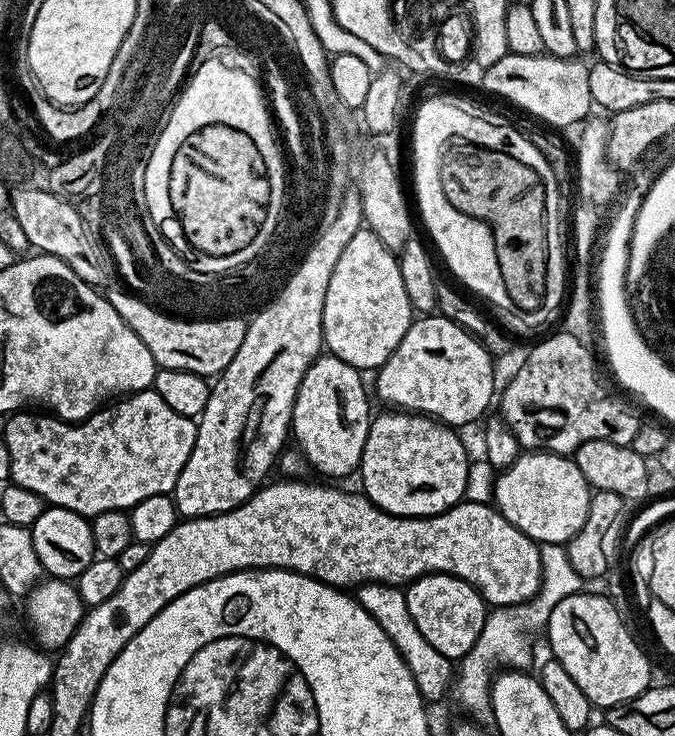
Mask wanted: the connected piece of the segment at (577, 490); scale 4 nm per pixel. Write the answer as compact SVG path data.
M528 450L497 476L495 507L537 544L567 545L582 530L594 492L575 459L558 452Z

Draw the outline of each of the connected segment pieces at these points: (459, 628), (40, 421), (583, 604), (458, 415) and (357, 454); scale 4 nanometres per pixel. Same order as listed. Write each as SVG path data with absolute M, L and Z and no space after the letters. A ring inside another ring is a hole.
M433 572L427 576L419 576L407 585L406 595L410 606L410 615L414 617L414 626L422 630L422 638L438 650L447 660L456 662L465 656L478 642L478 634L482 634L482 626L486 615L486 605L480 593L471 588L457 576L448 576L444 572Z
M154 390L146 392L134 392L115 401L116 408L113 406L102 406L92 416L87 416L85 420L69 423L67 420L61 420L55 414L44 414L48 416L39 416L36 410L17 410L7 417L4 424L2 439L10 450L10 477L11 483L22 486L26 490L34 490L44 500L45 505L54 508L65 508L74 510L79 516L91 518L102 514L106 510L118 510L119 508L130 510L142 498L150 498L154 494L169 495L175 489L178 482L178 474L182 474L182 466L186 466L186 458L190 458L190 450L194 450L194 438L196 437L197 421L190 416L178 414L178 410L170 410L166 402Z
M581 590L570 598L562 598L550 614L546 625L551 655L578 682L582 694L597 709L607 710L638 698L649 689L653 665L632 637L633 629L618 618L612 601L607 595L591 596L588 590Z
M424 314L413 319L402 342L398 342L394 354L390 354L388 361L375 373L376 392L388 403L385 405L395 406L405 412L431 416L449 426L472 424L489 411L487 408L491 404L493 407L494 397L498 392L496 372L492 369L494 357L480 341L470 335L466 329L461 328L455 320L447 315L444 315L445 317L436 315Z
M321 354L298 386L290 432L309 465L326 476L353 475L360 467L370 423L368 392L360 376L361 369L342 362L342 358Z

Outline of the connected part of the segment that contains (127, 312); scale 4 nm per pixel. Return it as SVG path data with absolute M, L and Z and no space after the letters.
M109 287L106 292L110 306L114 306L114 310L118 310L118 318L122 318L122 322L126 322L142 342L146 342L146 350L150 350L160 368L190 370L205 378L215 378L230 366L234 354L238 354L238 346L242 346L242 338L246 338L248 320L240 314L219 320L177 318L152 307L147 300L131 291L116 287Z

